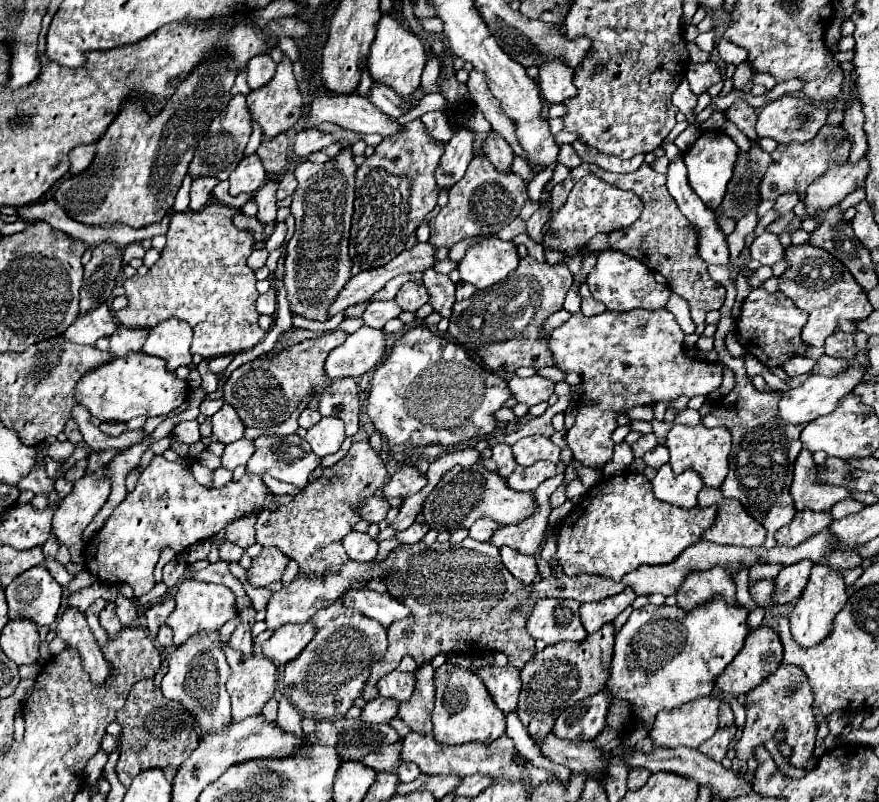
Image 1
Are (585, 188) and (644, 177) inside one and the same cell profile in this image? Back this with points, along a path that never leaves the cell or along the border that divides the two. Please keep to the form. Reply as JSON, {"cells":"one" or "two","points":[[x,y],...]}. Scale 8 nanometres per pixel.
{"cells":"two","points":[[563,205],[573,186],[583,176],[593,173],[608,184],[614,184],[623,190],[632,190],[641,198],[643,206]]}

